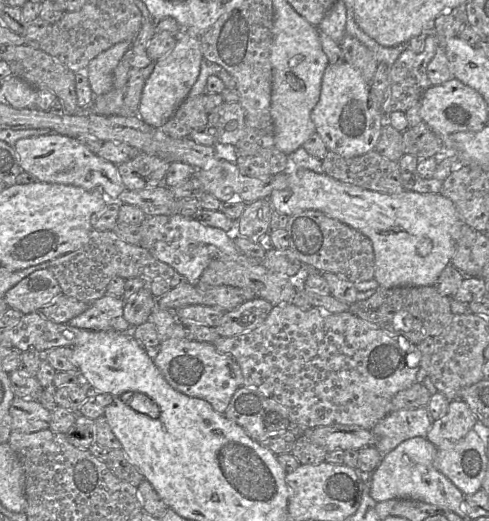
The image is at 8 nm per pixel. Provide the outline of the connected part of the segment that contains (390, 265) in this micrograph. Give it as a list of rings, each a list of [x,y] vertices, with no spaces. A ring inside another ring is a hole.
[[[309,169],[288,170],[289,185],[282,190],[274,190],[270,195],[273,209],[292,216],[304,210],[318,210],[339,220],[368,237],[375,255],[374,280],[384,288],[400,286],[433,286],[442,271],[451,264],[456,243],[464,224],[453,202],[441,193],[419,193],[404,190],[400,193],[385,194],[343,183],[325,173]]]

